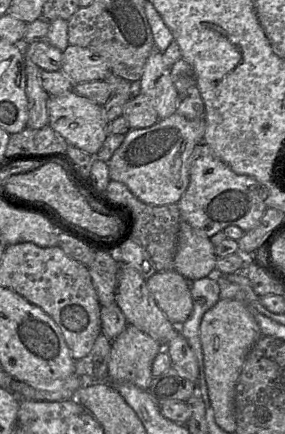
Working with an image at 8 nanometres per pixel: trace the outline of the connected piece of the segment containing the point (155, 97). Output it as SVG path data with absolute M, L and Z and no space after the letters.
M154 48L147 58L140 81L136 85L136 92L145 94L153 105L159 120L176 113L178 105L178 93L171 78L171 67L163 60L163 52Z

